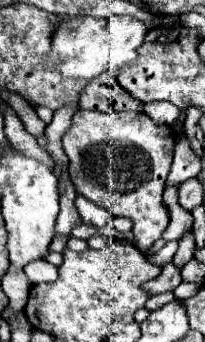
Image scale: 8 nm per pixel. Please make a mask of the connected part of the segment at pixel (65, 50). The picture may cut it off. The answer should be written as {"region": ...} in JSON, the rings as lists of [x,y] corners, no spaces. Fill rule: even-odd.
{"region":[[[65,16],[53,34],[51,56],[55,70],[63,76],[91,80],[109,68],[123,68],[137,58],[137,48],[143,44],[147,26],[133,16],[109,16],[109,18],[69,18]]]}

